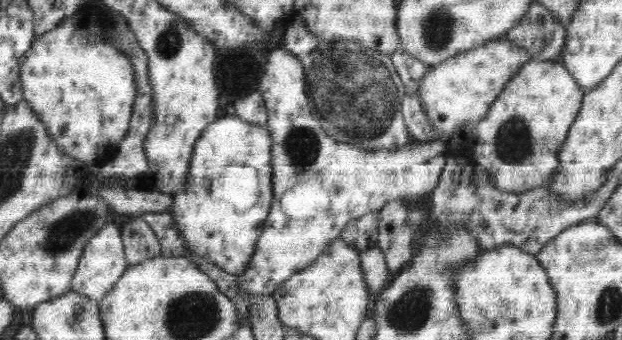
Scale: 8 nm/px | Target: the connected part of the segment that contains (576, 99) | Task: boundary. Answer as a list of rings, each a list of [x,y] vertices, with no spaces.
[[[529,60],[503,87],[495,98],[487,116],[474,128],[472,157],[488,171],[492,184],[509,193],[521,193],[543,187],[559,171],[559,147],[567,139],[568,131],[580,113],[585,95],[573,75],[561,63]]]

